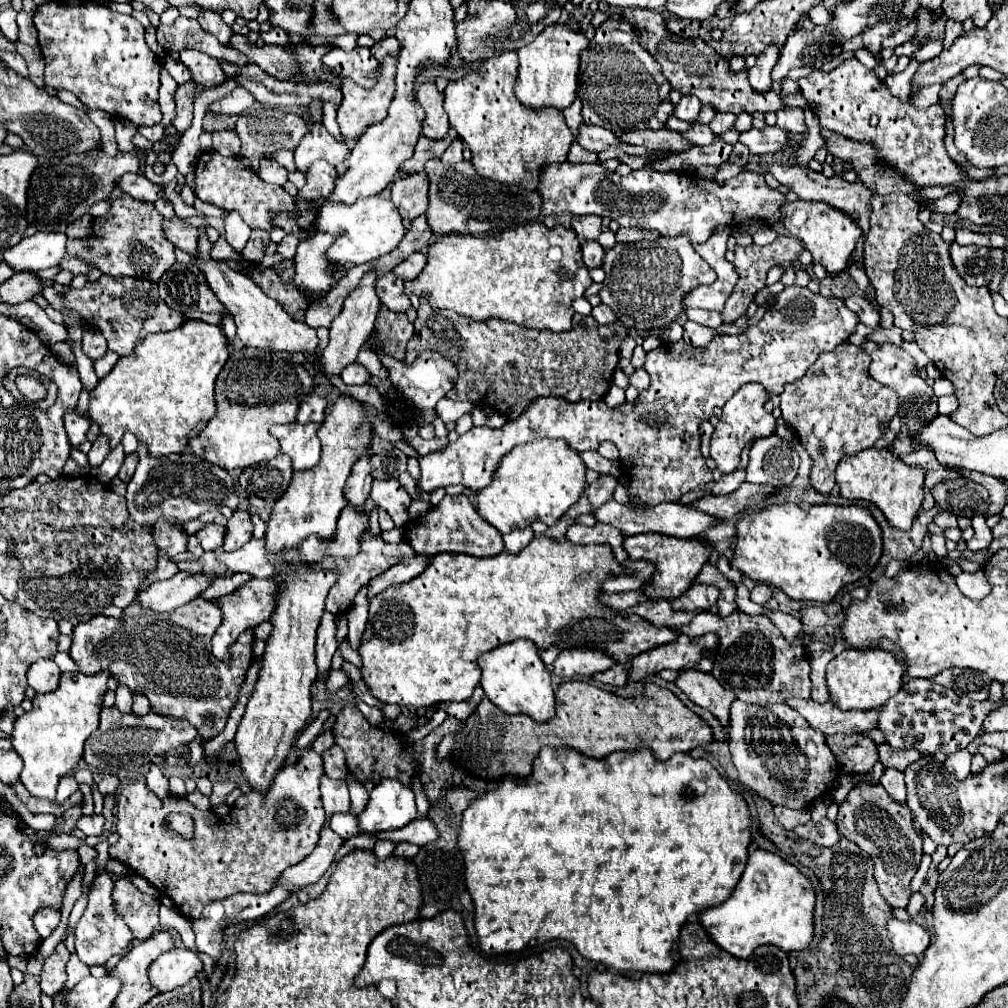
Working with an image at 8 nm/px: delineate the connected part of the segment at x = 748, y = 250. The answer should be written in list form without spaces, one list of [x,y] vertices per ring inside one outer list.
[[[780,235],[774,243],[770,243],[770,245],[766,245],[766,247],[758,247],[758,245],[740,247],[740,245],[736,245],[736,249],[734,249],[736,259],[734,259],[734,261],[738,261],[738,275],[740,275],[740,279],[738,279],[732,295],[728,297],[722,313],[720,313],[720,315],[722,315],[722,323],[732,323],[736,317],[740,317],[742,313],[746,313],[746,307],[750,305],[750,301],[752,301],[752,299],[756,297],[756,293],[764,287],[766,273],[768,273],[770,267],[778,265],[778,267],[782,267],[782,269],[788,269],[794,261],[798,261],[798,257],[800,257],[802,251],[804,251],[804,245],[802,245],[796,237],[792,237],[792,235]]]

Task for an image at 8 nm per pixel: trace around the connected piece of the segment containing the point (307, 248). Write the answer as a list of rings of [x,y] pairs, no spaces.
[[[316,233],[316,237],[310,237],[298,245],[298,253],[294,257],[296,263],[296,287],[312,301],[308,293],[320,291],[324,297],[330,289],[332,275],[328,273],[328,261],[326,261],[326,249],[334,241],[328,233]]]

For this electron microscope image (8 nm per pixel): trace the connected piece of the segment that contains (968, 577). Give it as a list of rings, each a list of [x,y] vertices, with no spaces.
[[[982,569],[976,571],[976,573],[956,575],[956,585],[970,599],[984,599],[990,593],[990,585],[988,585],[986,575],[984,575]]]

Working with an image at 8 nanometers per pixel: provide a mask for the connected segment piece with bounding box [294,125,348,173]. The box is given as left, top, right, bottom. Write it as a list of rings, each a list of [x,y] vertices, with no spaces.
[[[314,125],[314,129],[306,133],[306,137],[294,149],[294,163],[296,171],[306,173],[308,167],[318,159],[324,159],[330,165],[338,165],[346,159],[346,155],[348,147],[344,141],[334,139],[324,125]]]

